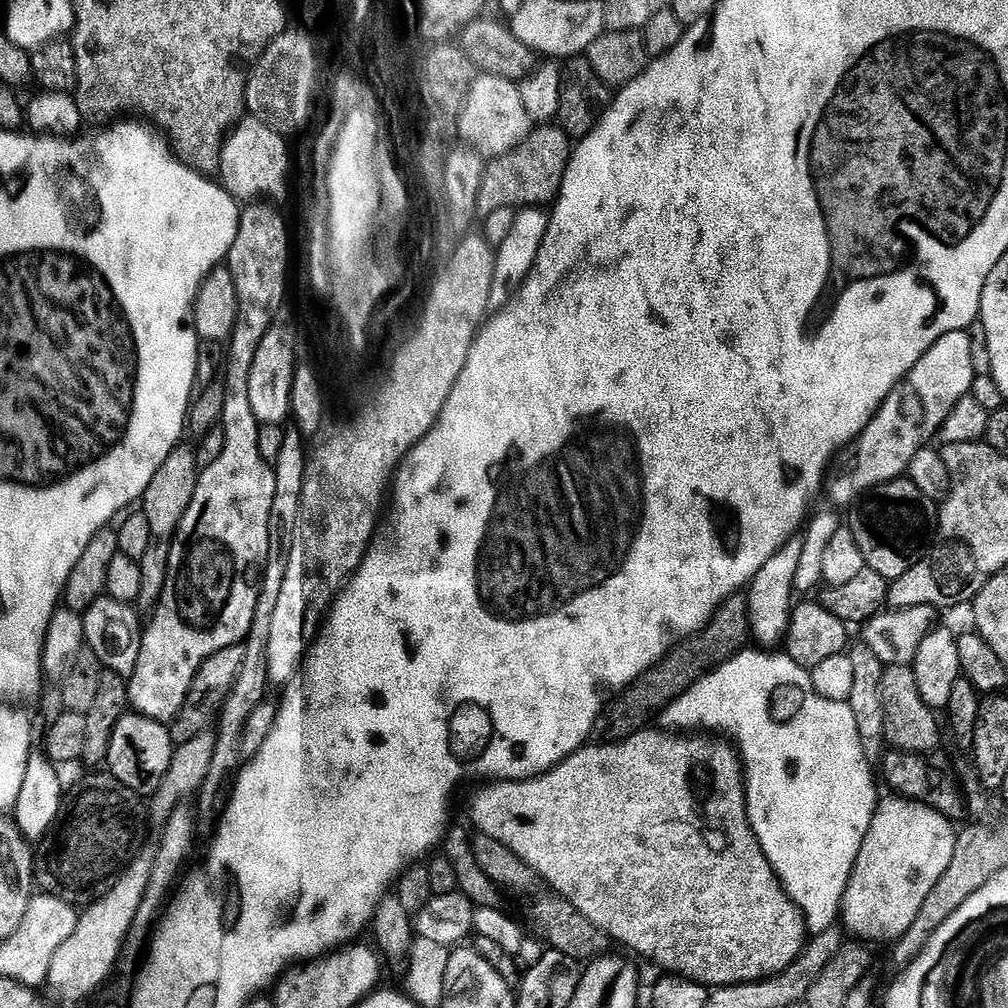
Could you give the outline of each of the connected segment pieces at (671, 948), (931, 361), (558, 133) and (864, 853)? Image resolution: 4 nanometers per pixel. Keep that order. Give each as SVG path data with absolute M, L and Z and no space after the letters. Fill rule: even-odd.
M641 730L635 732L632 736L626 736L617 739L617 744L595 744L589 743L587 746L579 748L572 756L566 757L558 766L554 766L546 774L536 776L533 780L502 780L499 782L488 782L480 788L472 796L472 824L479 835L489 836L496 839L497 842L502 842L502 846L506 846L510 850L514 850L514 854L518 854L518 858L522 858L522 862L526 862L526 866L532 868L533 873L537 877L540 876L549 884L551 891L558 896L564 896L575 908L586 917L590 923L595 926L596 931L603 934L609 941L617 940L620 944L625 944L632 952L637 952L640 956L645 956L648 960L653 960L658 967L664 968L665 973L675 974L677 976L685 976L687 980L697 980L699 984L705 986L723 986L725 984L745 984L751 980L767 980L769 976L776 976L780 972L786 971L792 965L793 960L800 957L800 952L806 943L806 929L804 926L804 915L798 911L795 904L789 896L784 893L784 887L780 885L780 880L774 874L774 870L770 866L770 862L766 858L766 854L762 850L762 846L758 842L758 838L754 834L754 830L748 821L748 807L746 806L746 798L744 797L744 769L741 765L739 755L733 747L727 743L724 744L707 744L704 740L675 740L675 735L665 734L660 732L648 732L649 730ZM696 768L705 768L708 771L708 780L712 783L712 793L708 796L708 801L704 804L704 812L700 812L700 808L696 805L696 796L692 793L691 776L695 774Z
M953 334L938 338L935 346L887 396L884 405L869 420L863 432L839 453L826 480L829 498L836 504L851 506L870 489L903 477L914 454L933 443L950 410L958 406L963 396L971 393L976 378L968 335Z
M536 126L512 152L497 156L485 167L475 211L488 217L502 207L519 210L548 206L560 194L560 187L572 157L573 141L559 126Z
M891 799L879 801L876 816L862 842L862 850L856 859L842 905L843 927L851 935L853 932L857 941L871 942L873 945L891 945L900 940L902 934L906 934L914 918L918 918L922 902L926 902L930 890L938 886L938 878L946 874L946 866L950 866L950 858L954 858L954 846L958 835L957 829L952 829L953 821L941 812L935 812L930 806L920 804L917 800Z

